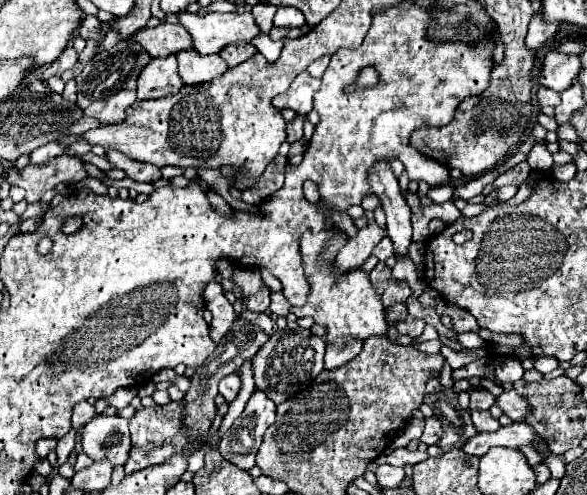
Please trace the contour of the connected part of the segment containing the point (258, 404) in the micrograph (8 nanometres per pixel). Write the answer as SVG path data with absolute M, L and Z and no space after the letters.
M259 389L247 401L245 411L235 419L233 427L223 435L219 453L241 469L255 465L255 453L261 447L261 439L275 423L275 403Z

